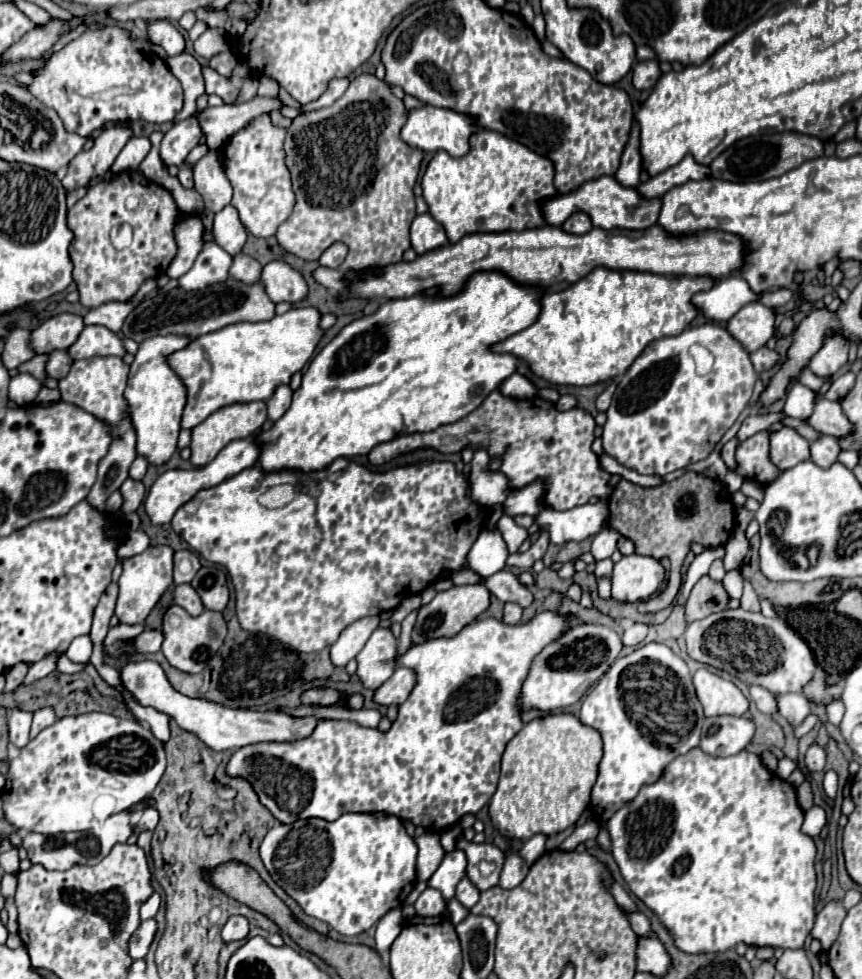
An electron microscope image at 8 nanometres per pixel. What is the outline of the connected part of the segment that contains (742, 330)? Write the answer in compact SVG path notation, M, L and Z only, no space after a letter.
M750 303L742 307L726 325L726 329L752 353L758 351L774 337L776 313L762 303Z

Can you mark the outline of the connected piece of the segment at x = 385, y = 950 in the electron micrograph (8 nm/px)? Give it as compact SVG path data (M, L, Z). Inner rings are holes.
M392 909L376 925L376 951L380 955L388 955L400 931L402 931L402 913L400 909Z

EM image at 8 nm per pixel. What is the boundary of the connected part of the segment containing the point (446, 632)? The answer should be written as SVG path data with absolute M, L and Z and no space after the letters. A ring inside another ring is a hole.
M462 585L462 587L450 587L448 591L440 591L428 605L422 605L418 609L418 619L412 631L412 643L424 643L426 639L440 639L458 635L462 627L476 621L476 617L486 611L490 605L490 593L484 585Z

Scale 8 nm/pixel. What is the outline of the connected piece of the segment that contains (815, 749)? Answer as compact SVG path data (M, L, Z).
M812 743L806 751L806 767L808 771L822 771L824 769L824 763L826 763L826 751L824 747L820 747L818 743Z

